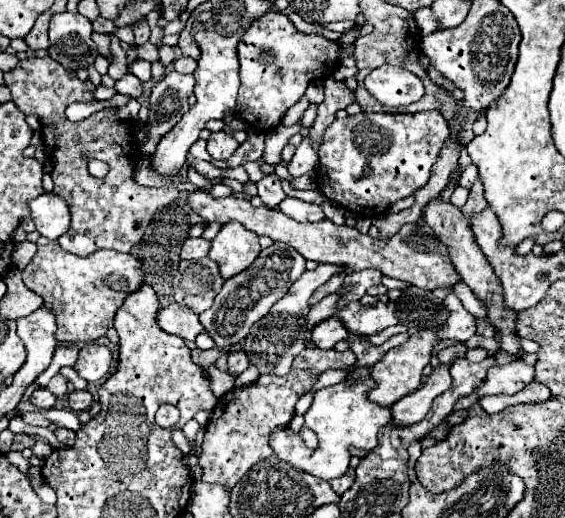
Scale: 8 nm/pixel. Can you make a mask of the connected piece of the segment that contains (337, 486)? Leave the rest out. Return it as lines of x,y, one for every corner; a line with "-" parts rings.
349,469
343,477
339,477
339,479
333,479
333,481
329,481
329,485
341,495
341,493
345,493
351,485
353,485
353,479
355,479
355,473
353,473
353,469

